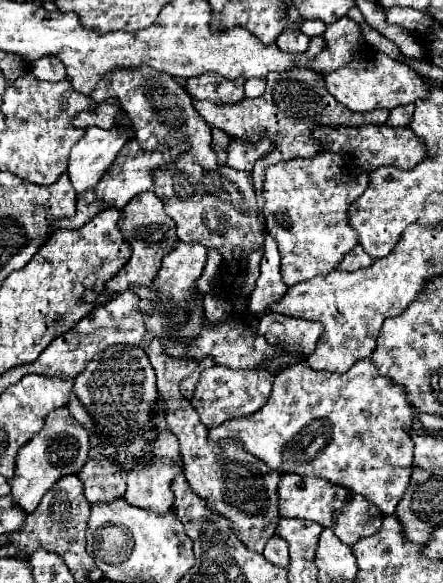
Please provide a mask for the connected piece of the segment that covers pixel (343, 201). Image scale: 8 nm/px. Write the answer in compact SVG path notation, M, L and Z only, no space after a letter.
M329 151L309 159L281 161L265 171L265 227L279 245L281 275L287 287L315 275L327 275L359 243L355 229L347 221L347 209L367 185L367 171L347 165L337 153Z

